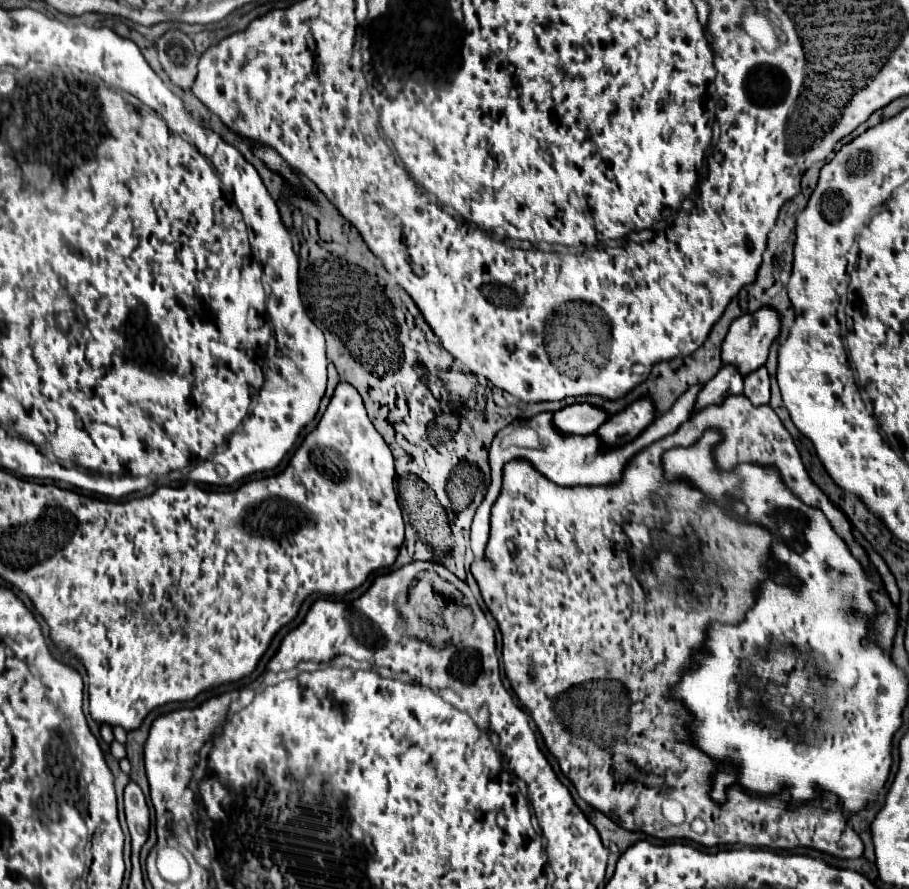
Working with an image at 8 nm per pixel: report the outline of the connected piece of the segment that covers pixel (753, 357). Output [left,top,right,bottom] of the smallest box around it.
[722,309,780,377]

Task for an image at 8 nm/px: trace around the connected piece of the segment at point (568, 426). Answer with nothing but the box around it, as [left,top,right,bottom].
[554,403,606,435]

